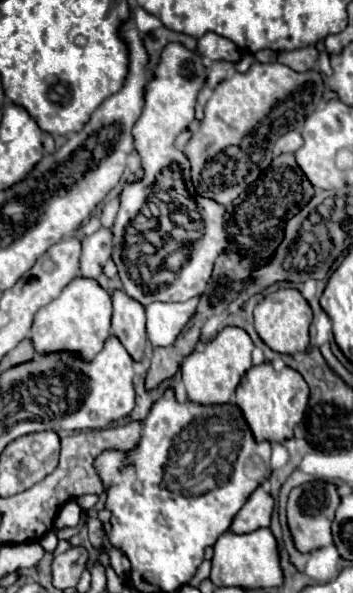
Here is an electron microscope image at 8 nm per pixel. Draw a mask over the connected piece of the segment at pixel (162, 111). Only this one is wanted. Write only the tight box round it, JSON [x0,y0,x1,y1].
[113,42,207,260]

